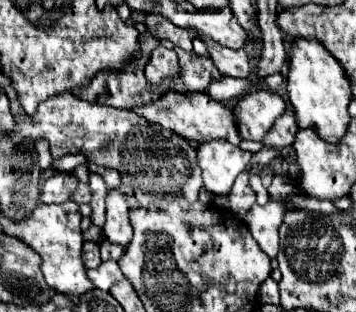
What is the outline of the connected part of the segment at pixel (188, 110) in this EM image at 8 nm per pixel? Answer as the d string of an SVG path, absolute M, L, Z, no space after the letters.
M169 90L163 98L145 104L145 106L135 106L133 108L135 114L143 116L145 120L149 120L151 124L159 124L187 140L199 140L199 142L209 142L209 140L229 140L231 144L239 144L239 132L237 132L237 124L233 120L233 112L229 106L225 106L223 102L211 100L207 94L199 94L197 92L175 92Z

